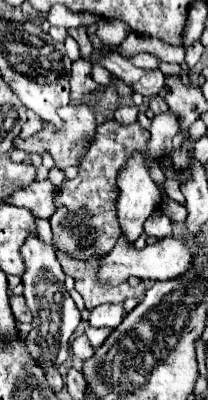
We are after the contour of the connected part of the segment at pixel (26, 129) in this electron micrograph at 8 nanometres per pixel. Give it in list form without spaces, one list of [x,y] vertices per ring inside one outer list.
[[[27,110],[27,121],[22,127],[19,136],[23,139],[30,137],[42,129],[43,120],[31,110]]]

